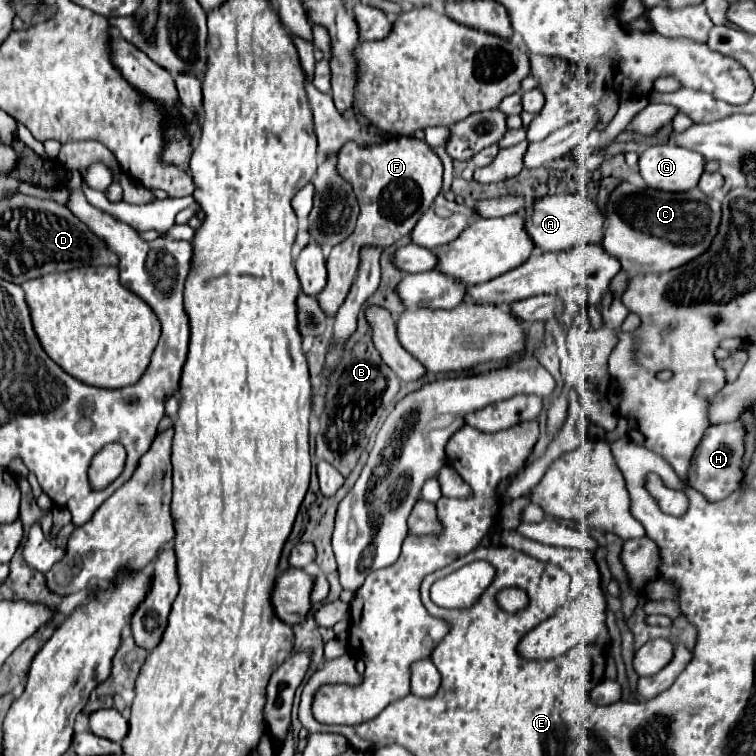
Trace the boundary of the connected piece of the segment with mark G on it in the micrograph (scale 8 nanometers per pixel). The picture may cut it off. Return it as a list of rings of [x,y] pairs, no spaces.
[[[654,145],[640,155],[638,167],[648,187],[676,193],[698,185],[704,171],[704,157],[678,145]]]

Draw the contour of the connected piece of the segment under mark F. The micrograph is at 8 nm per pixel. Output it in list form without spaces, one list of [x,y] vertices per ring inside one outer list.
[[[396,137],[366,147],[360,147],[356,141],[346,141],[338,151],[336,171],[340,173],[340,177],[344,177],[344,181],[352,185],[360,203],[360,215],[354,233],[340,245],[332,247],[326,263],[328,283],[316,295],[316,301],[320,301],[320,307],[324,309],[324,313],[328,313],[328,317],[334,317],[338,313],[350,285],[354,283],[360,247],[388,247],[394,243],[396,235],[408,235],[440,193],[444,165],[426,141],[420,141],[416,137]]]

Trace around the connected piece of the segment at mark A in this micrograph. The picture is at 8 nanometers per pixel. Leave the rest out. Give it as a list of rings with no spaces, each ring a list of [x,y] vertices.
[[[554,195],[554,197],[538,197],[526,209],[518,213],[524,219],[524,229],[546,253],[568,251],[578,243],[600,243],[602,229],[604,229],[604,215],[596,207],[594,201],[582,195]]]

